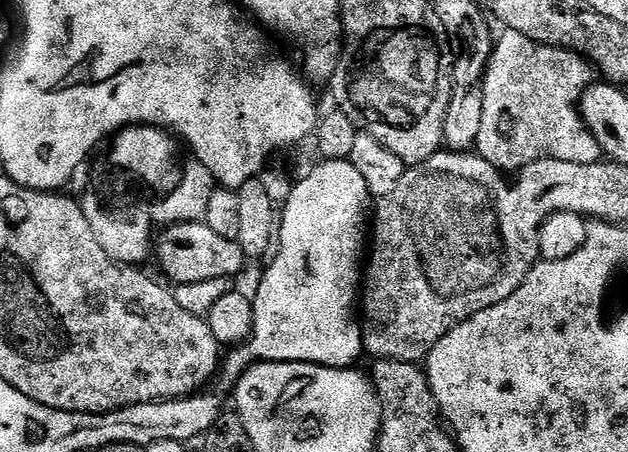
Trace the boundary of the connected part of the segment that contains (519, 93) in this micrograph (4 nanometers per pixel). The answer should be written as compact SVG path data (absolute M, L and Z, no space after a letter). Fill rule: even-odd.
M505 30L502 35L502 38L500 35L496 39L489 66L485 69L485 80L481 88L483 124L479 124L476 153L502 172L516 172L527 164L544 158L567 160L567 164L595 164L602 161L599 144L595 136L591 136L591 132L585 129L585 122L579 113L581 93L595 78L590 63L574 50L544 46L514 30Z

